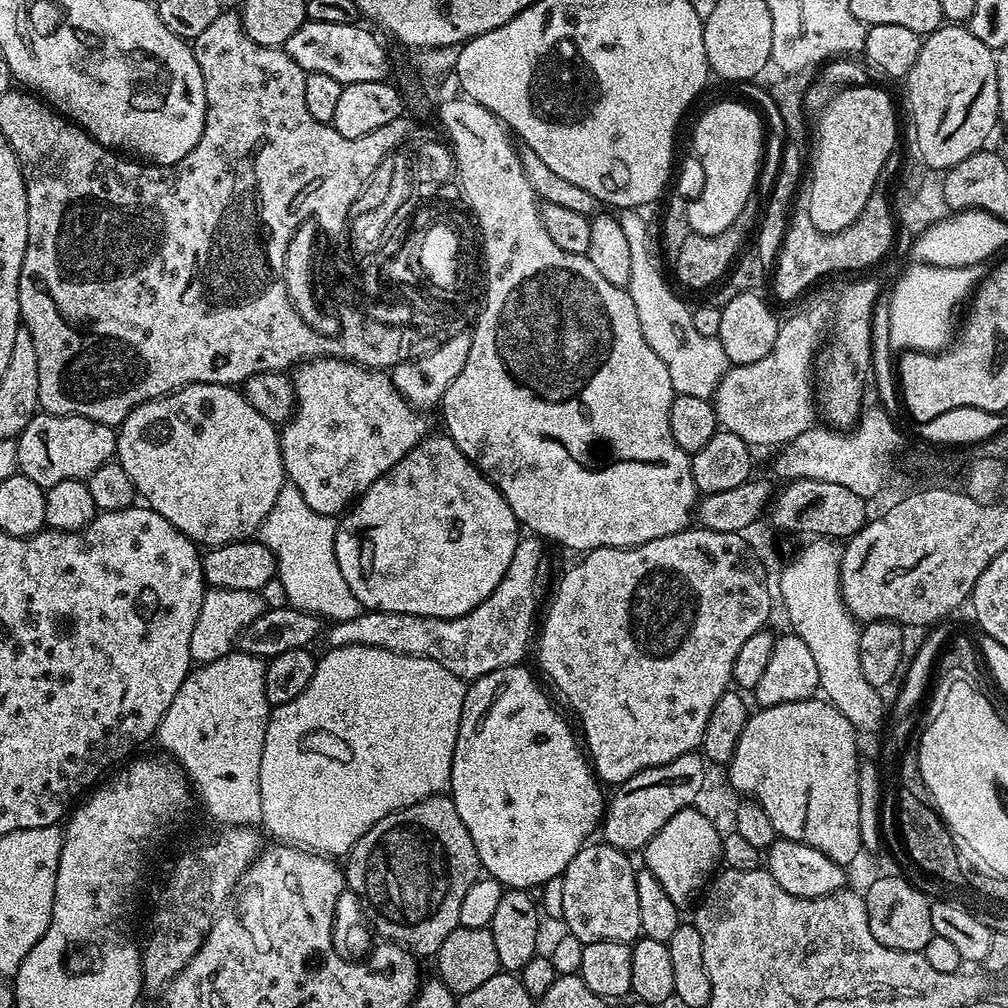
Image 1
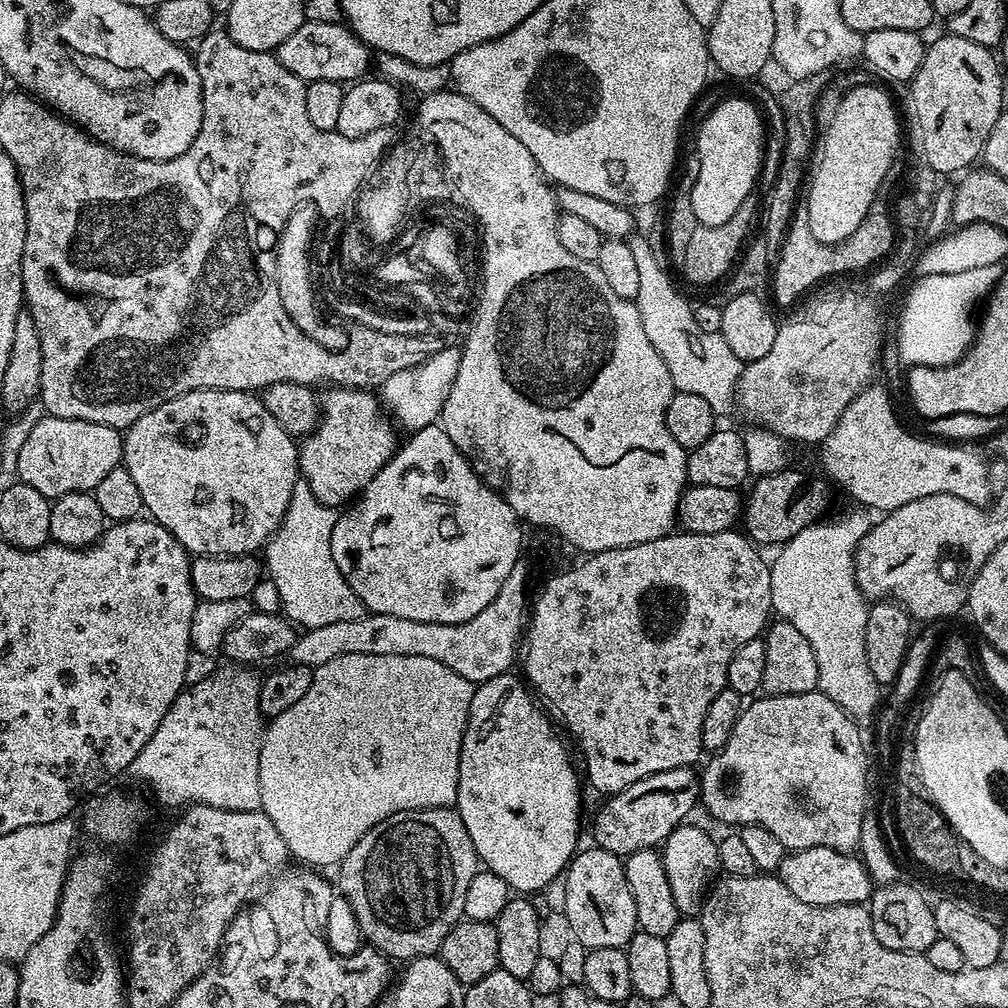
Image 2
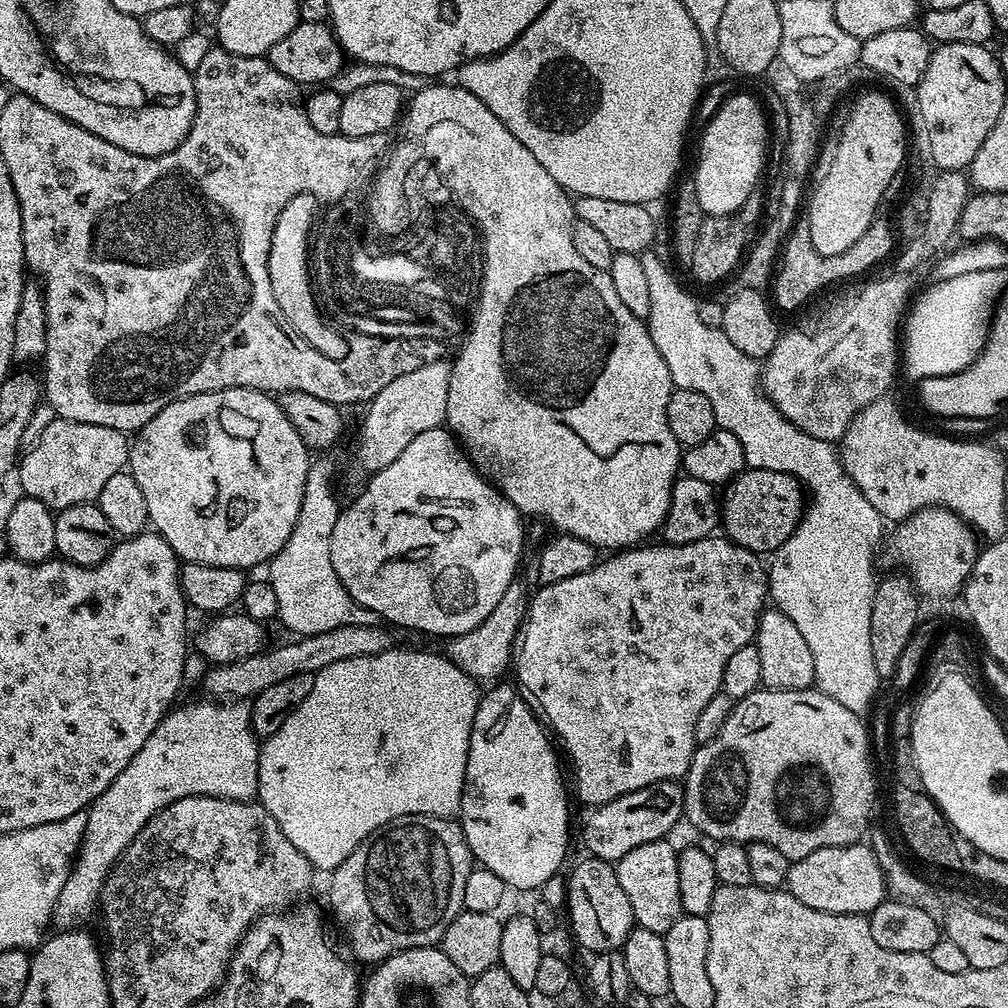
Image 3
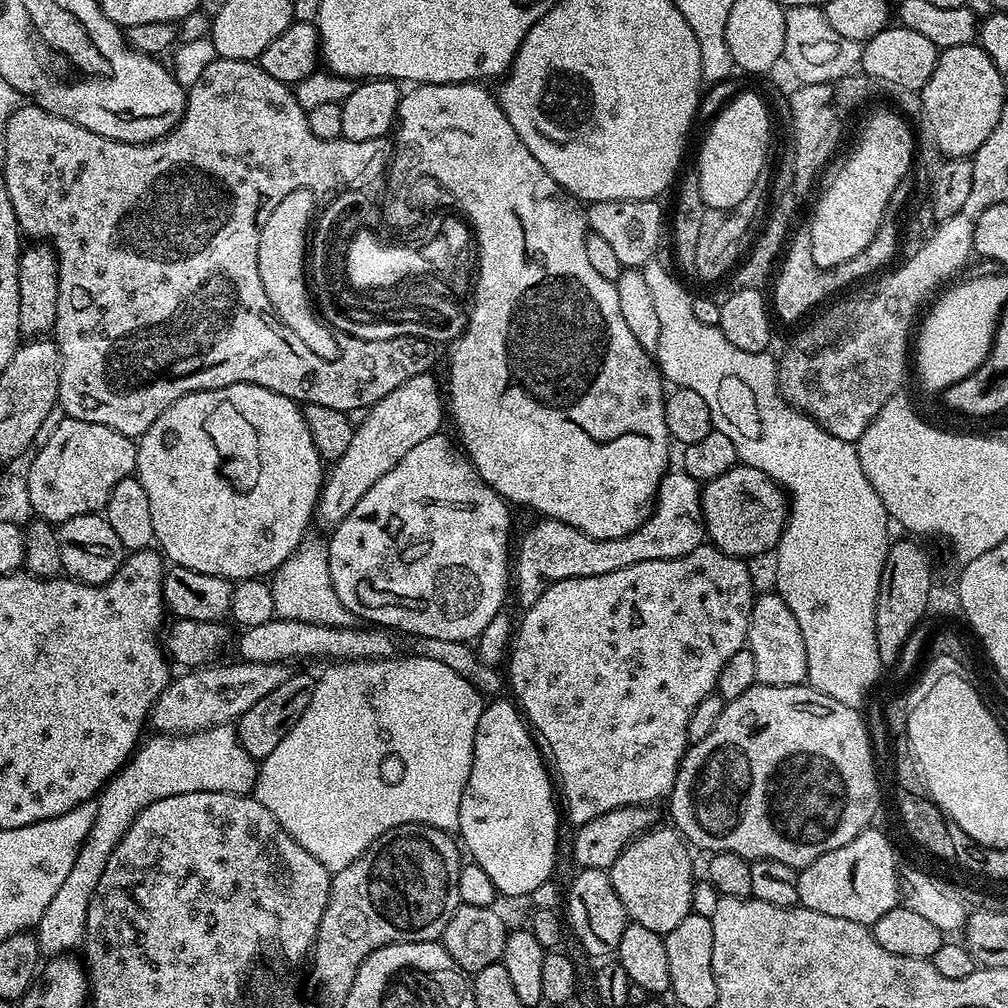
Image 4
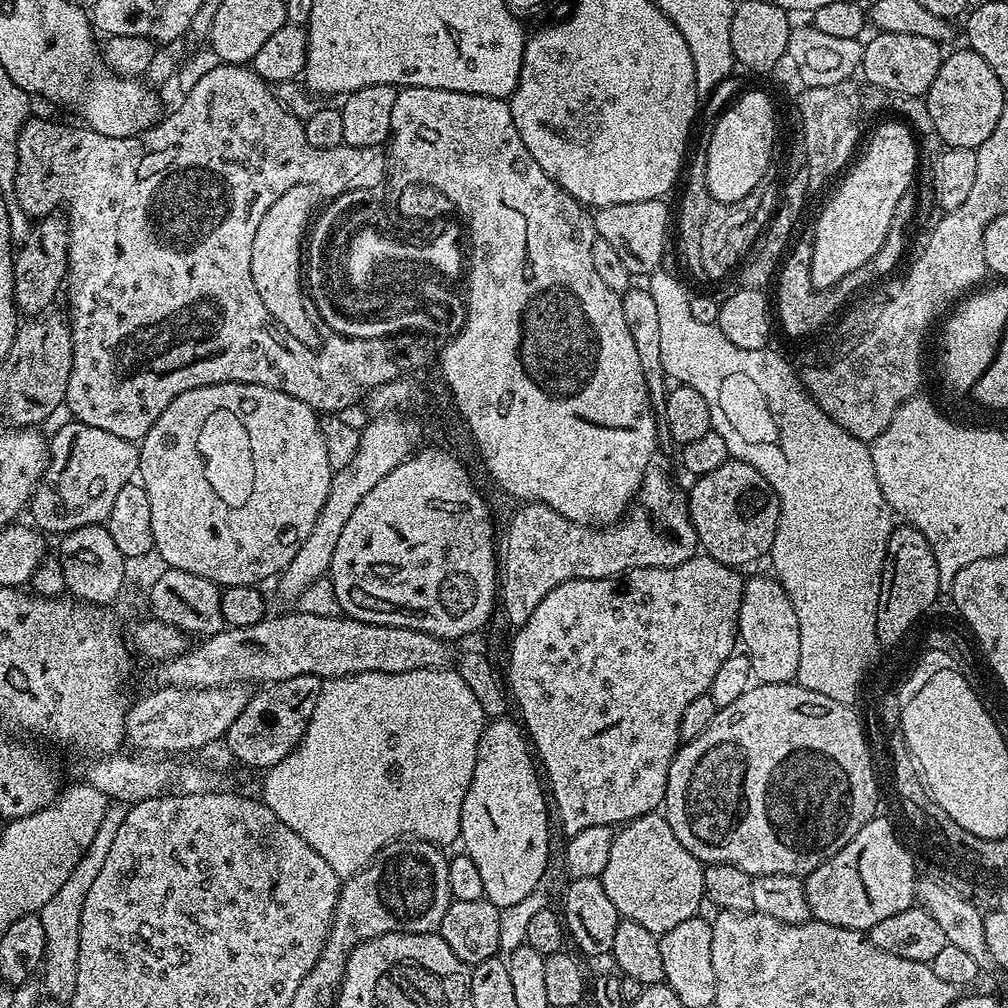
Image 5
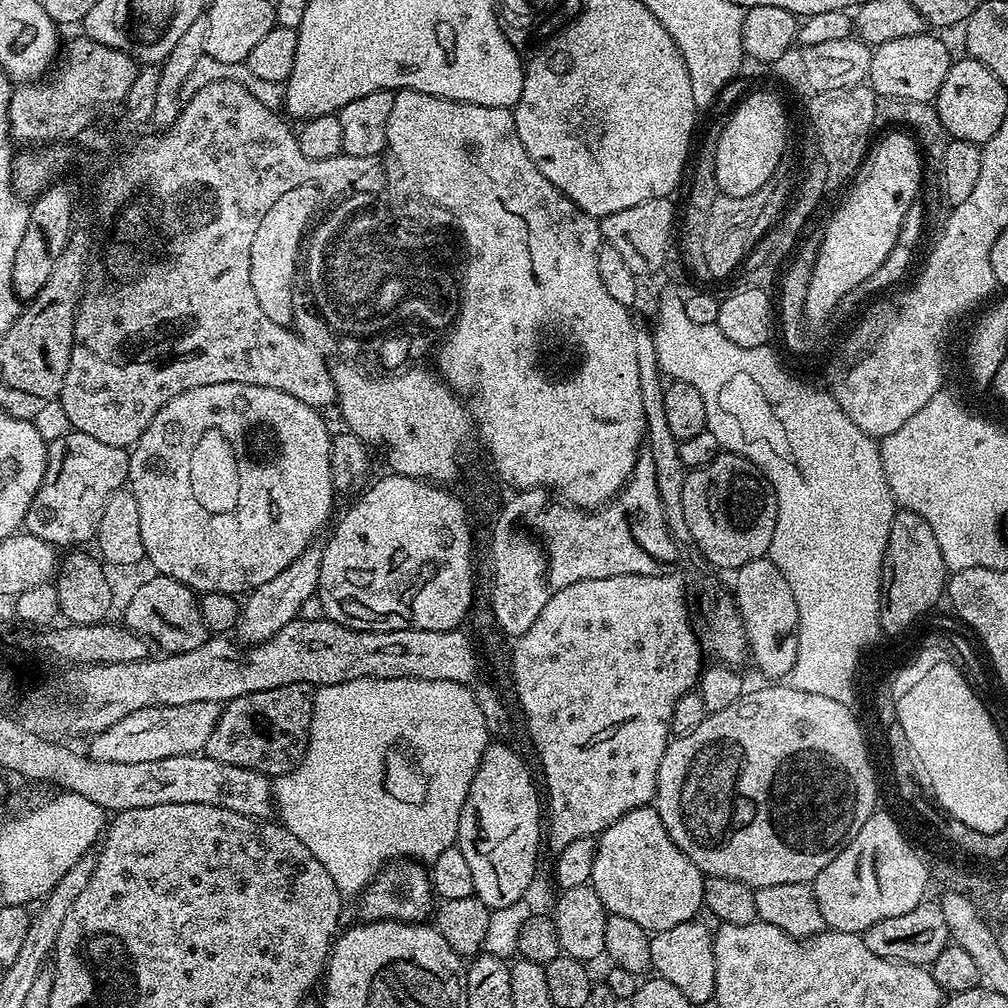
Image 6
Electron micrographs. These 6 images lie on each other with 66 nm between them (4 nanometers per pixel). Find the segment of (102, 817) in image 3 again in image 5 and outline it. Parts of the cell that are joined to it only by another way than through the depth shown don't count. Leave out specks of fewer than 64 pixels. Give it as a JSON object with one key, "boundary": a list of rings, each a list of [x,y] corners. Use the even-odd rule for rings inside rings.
{"boundary":[[[120,802],[113,803],[106,810],[106,818],[94,836],[94,842],[84,849],[80,855],[78,866],[62,882],[62,890],[50,898],[40,907],[39,917],[42,930],[46,933],[46,946],[42,961],[42,977],[47,995],[57,1002],[67,1002],[72,999],[76,985],[76,971],[78,970],[78,954],[80,953],[80,927],[82,926],[82,910],[86,902],[86,894],[90,894],[90,886],[98,879],[98,874],[106,862],[106,854],[110,850],[110,842],[114,842],[114,834],[118,834],[118,826],[122,826],[122,818],[126,811],[125,805]]]}

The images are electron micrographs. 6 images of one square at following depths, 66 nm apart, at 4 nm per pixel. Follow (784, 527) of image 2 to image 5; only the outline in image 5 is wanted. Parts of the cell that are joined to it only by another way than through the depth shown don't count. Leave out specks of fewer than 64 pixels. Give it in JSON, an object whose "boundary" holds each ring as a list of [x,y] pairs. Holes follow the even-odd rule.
{"boundary":[[[728,459],[718,470],[710,470],[710,474],[702,474],[691,481],[692,489],[687,489],[688,513],[696,531],[696,539],[703,555],[714,558],[718,562],[728,564],[734,569],[743,569],[743,564],[752,564],[769,555],[772,551],[774,534],[778,530],[780,517],[780,499],[774,494],[770,482],[741,460]]]}

